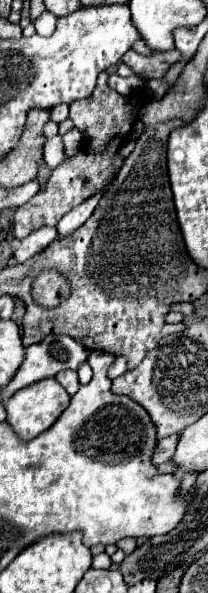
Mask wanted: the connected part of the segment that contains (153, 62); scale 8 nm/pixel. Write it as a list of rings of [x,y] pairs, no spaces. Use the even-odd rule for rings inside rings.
[[[129,50],[121,62],[131,66],[135,72],[141,72],[145,74],[147,78],[157,78],[157,80],[163,80],[163,76],[167,74],[167,70],[177,64],[181,60],[181,52],[179,50],[169,50],[169,52],[157,52],[153,56],[143,56],[143,54],[137,54],[135,50]]]

